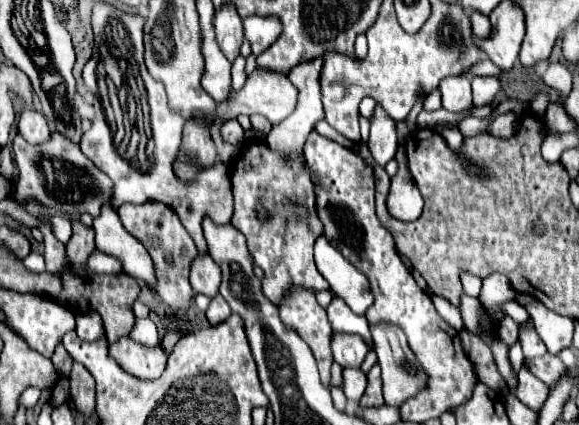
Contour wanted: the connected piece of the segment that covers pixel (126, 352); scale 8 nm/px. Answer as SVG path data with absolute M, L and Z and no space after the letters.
M129 337L109 345L109 355L123 371L137 379L157 379L165 371L167 355L161 347L147 347Z

